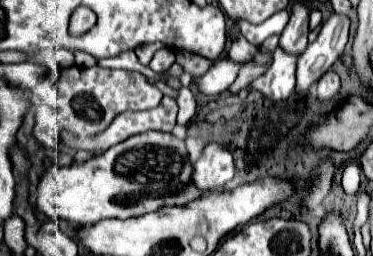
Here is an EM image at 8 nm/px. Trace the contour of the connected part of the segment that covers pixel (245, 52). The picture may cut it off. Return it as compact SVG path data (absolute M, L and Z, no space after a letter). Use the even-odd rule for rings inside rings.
M235 25L236 30L236 39L228 45L228 51L226 51L226 55L232 59L232 61L238 61L238 63L244 63L244 61L248 61L248 59L252 59L252 55L258 51L256 47L250 47L250 43L244 39L244 35L240 33L240 29Z

